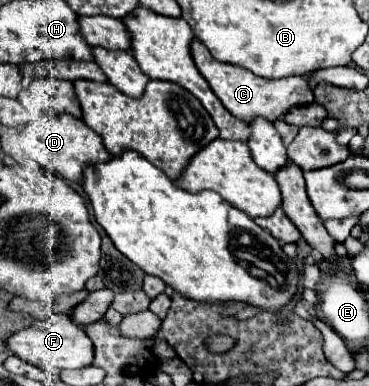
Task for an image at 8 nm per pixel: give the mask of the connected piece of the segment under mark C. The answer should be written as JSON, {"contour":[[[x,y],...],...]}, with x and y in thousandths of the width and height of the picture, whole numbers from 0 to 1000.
{"contour":[[[523,104],[518,130],[523,130],[523,155],[528,155],[539,187],[566,212],[577,238],[593,249],[604,275],[637,306],[659,311],[664,321],[680,321],[696,301],[707,301],[707,306],[718,306],[729,316],[767,311],[767,301],[789,280],[832,275],[832,269],[854,264],[837,207],[821,202],[821,197],[789,197],[789,202],[762,202],[762,207],[718,207],[718,202],[702,202],[702,197],[680,192],[675,181],[653,181],[648,171],[610,171],[604,161],[583,161],[583,150],[572,150],[566,130],[534,104]]]}

